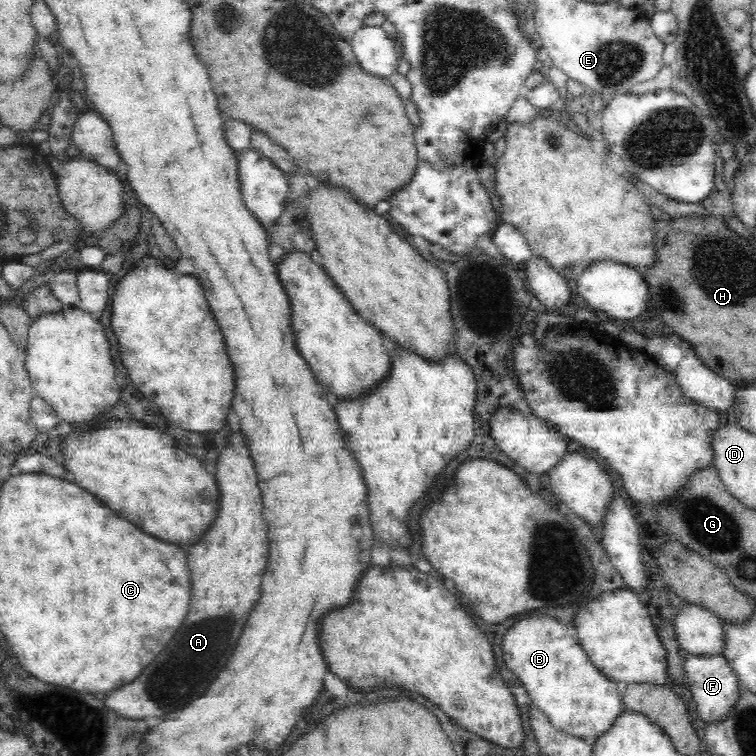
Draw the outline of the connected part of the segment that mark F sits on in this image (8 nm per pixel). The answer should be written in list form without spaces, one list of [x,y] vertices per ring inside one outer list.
[[[688,653],[684,656],[682,668],[700,718],[706,723],[723,719],[736,702],[737,690],[740,686],[739,680],[733,675],[723,655]]]

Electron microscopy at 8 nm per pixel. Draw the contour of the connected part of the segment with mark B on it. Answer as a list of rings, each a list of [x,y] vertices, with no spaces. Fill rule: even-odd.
[[[532,611],[532,614],[514,620],[512,626],[502,634],[502,652],[506,656],[506,664],[518,677],[523,690],[528,692],[532,704],[538,707],[557,729],[581,739],[594,740],[603,734],[624,707],[618,691],[619,685],[593,665],[578,643],[577,638],[566,636],[564,624],[557,618],[548,614],[538,614],[538,611]]]

